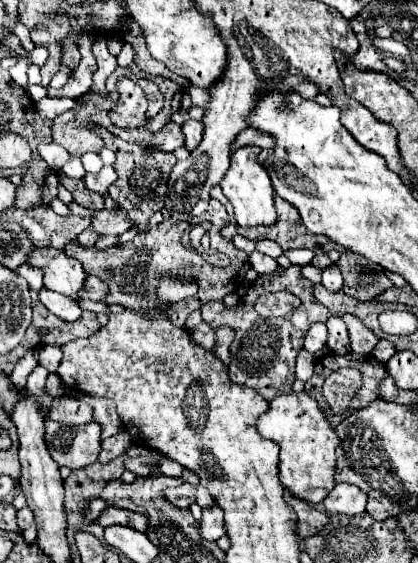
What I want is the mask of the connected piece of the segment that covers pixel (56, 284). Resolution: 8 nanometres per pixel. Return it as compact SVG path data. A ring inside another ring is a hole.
M42 247L32 251L28 263L44 271L44 287L78 301L78 293L88 277L82 269L82 263L78 263L74 257L68 257L64 251Z

